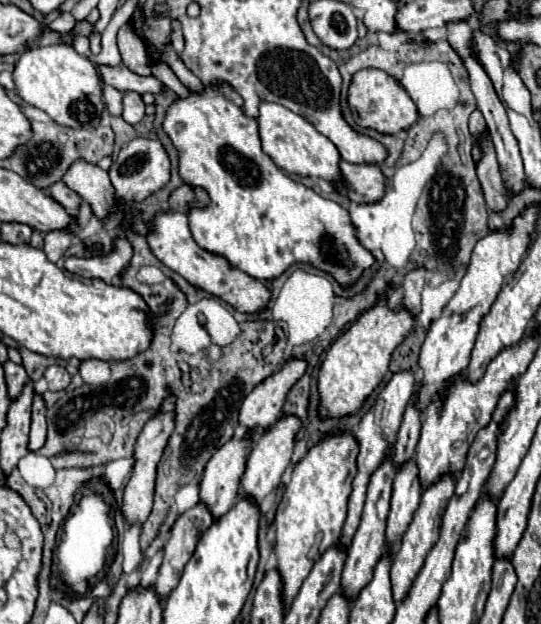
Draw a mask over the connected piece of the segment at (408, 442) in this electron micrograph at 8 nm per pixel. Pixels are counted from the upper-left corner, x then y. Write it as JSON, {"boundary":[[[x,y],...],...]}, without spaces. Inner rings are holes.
{"boundary":[[[414,393],[404,411],[404,419],[402,419],[396,445],[394,445],[394,465],[396,467],[400,467],[404,459],[410,459],[414,455],[418,439],[420,439],[420,427],[422,427],[422,411],[416,407],[416,393]]]}

